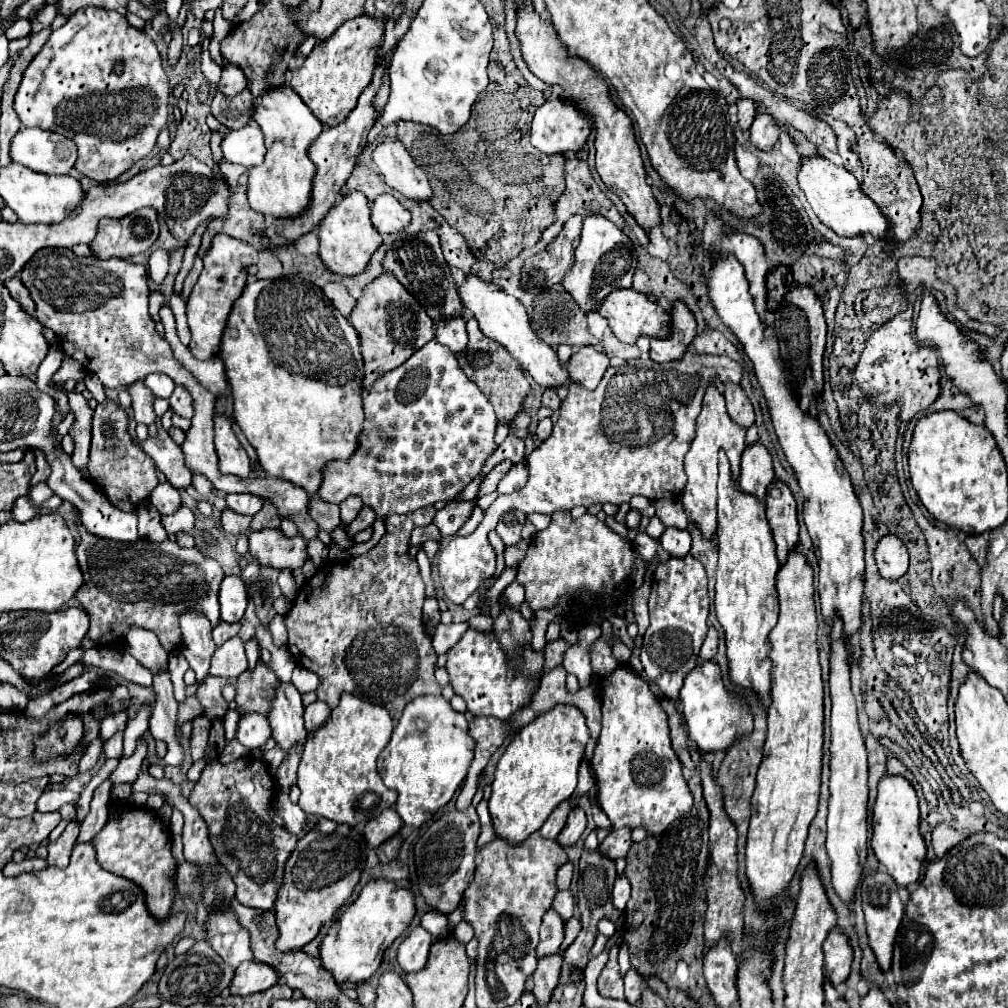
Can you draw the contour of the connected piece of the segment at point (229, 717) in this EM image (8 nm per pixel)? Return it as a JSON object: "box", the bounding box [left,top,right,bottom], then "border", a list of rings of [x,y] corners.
{"box":[223,709,240,741],"border":[[[229,709],[226,712],[223,718],[223,724],[225,730],[225,739],[227,741],[230,741],[235,737],[239,719],[240,719],[240,713],[238,711]]]}

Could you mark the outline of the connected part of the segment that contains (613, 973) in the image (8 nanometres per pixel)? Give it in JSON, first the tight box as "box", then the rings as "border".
{"box":[599,947,625,999],"border":[[[613,947],[609,951],[609,959],[607,959],[607,963],[599,975],[599,995],[601,997],[625,999],[623,977],[619,973],[619,965],[617,965],[617,953],[619,953],[619,947]]]}

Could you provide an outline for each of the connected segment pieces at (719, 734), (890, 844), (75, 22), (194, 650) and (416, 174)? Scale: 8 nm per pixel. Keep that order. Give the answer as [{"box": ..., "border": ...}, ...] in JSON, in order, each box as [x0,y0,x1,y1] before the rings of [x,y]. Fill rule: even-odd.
[{"box":[679,627,753,753],"border":[[[709,627],[709,633],[707,633],[705,643],[703,643],[701,653],[699,653],[701,659],[705,659],[705,663],[697,665],[685,677],[685,683],[683,683],[681,693],[679,693],[689,737],[705,753],[725,751],[725,749],[729,749],[729,745],[733,745],[735,741],[739,741],[741,737],[745,737],[753,731],[753,715],[751,715],[751,707],[749,707],[747,699],[741,697],[741,695],[731,693],[723,683],[719,665],[715,661],[709,661],[717,653],[717,639],[719,639],[717,629]]]},{"box":[871,775,927,887],"border":[[[887,775],[879,783],[879,795],[873,807],[873,837],[871,847],[879,865],[897,881],[899,887],[915,883],[927,857],[927,845],[919,833],[919,805],[911,783],[899,775]]]},{"box":[15,7,169,183],"border":[[[97,7],[77,9],[63,27],[49,35],[43,49],[25,69],[15,95],[15,111],[23,125],[55,131],[73,139],[79,149],[75,169],[97,183],[117,179],[135,161],[151,153],[159,131],[167,127],[167,107],[169,77],[153,39],[145,31],[131,27],[117,11]],[[117,63],[121,63],[121,71],[115,71]]]},{"box":[179,611,215,681],"border":[[[189,611],[181,615],[179,629],[183,635],[181,653],[189,661],[189,667],[195,671],[197,681],[203,681],[209,673],[209,661],[215,651],[209,619],[201,617],[197,611]]]},{"box":[373,139,433,201],"border":[[[385,139],[373,151],[373,161],[379,167],[385,183],[413,201],[431,201],[433,187],[421,167],[415,165],[407,149],[397,139]]]}]

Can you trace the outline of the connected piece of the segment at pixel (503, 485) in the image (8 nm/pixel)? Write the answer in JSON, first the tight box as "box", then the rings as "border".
{"box":[497,461,527,495],"border":[[[525,461],[515,463],[515,465],[511,467],[511,471],[499,481],[497,493],[499,493],[499,495],[509,495],[509,493],[521,489],[521,487],[525,485],[525,481],[527,481],[527,465],[525,465]]]}

